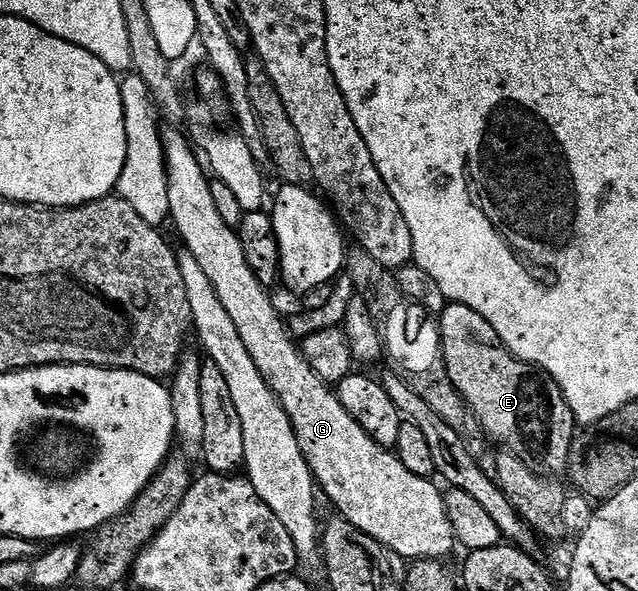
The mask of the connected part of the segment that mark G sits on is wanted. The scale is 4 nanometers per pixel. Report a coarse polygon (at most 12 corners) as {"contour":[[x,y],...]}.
{"contour":[[165,130],[170,221],[319,490],[403,559],[456,549],[443,490],[344,411]]}

